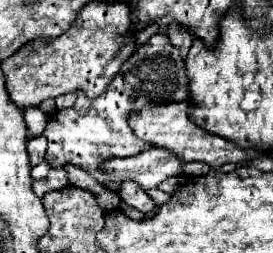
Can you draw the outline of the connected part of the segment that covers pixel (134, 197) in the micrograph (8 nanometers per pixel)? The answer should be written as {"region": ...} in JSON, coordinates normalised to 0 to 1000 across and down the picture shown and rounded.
{"region":[[[454,719],[440,743],[440,783],[527,846],[549,846],[571,830],[571,798],[542,775],[535,751],[513,751],[513,735],[498,735],[498,719]]]}

